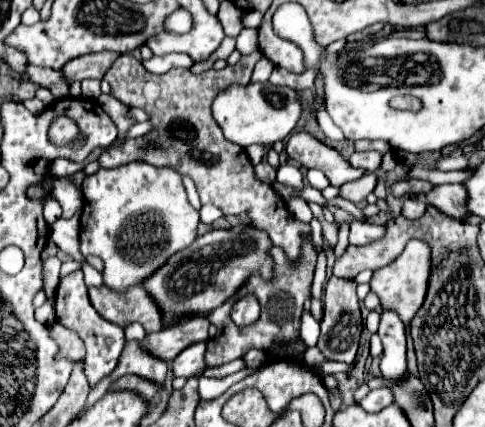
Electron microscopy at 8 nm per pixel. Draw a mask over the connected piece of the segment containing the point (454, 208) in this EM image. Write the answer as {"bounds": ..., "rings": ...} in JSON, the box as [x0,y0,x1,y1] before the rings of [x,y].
{"bounds":[426,184,468,220],"rings":[[[462,184],[434,186],[426,194],[426,198],[432,206],[436,206],[438,210],[446,212],[448,216],[452,216],[456,220],[462,220],[464,216],[468,216],[468,212],[466,212],[466,190],[462,188]]]}

